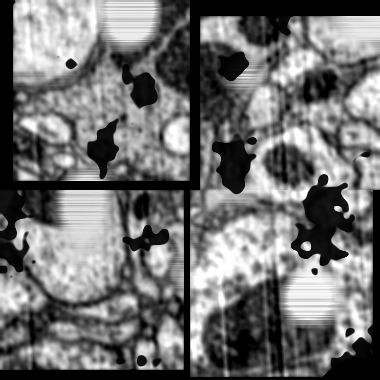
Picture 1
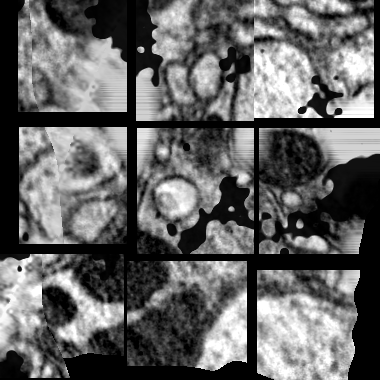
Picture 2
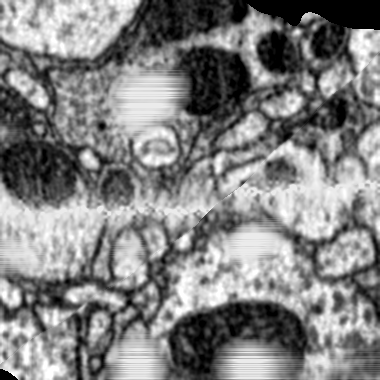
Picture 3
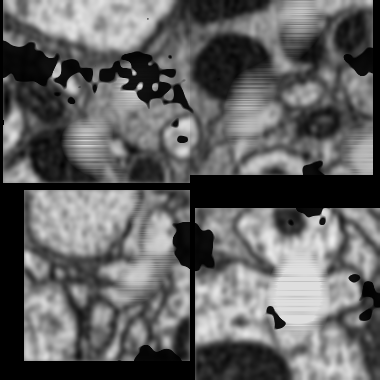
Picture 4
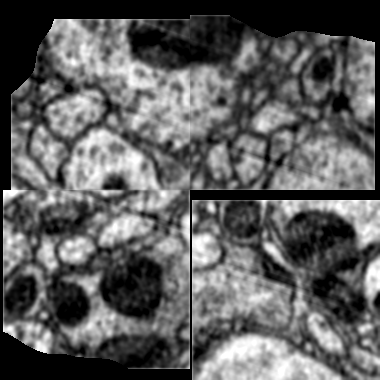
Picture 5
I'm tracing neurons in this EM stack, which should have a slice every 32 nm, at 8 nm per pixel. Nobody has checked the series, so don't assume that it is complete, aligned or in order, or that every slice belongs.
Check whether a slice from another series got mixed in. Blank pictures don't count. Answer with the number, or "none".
none

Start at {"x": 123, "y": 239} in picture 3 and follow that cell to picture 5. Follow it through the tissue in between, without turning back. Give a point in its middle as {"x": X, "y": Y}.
{"x": 249, "y": 155}

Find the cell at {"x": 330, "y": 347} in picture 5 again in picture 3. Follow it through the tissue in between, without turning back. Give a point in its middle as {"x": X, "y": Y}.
{"x": 30, "y": 88}

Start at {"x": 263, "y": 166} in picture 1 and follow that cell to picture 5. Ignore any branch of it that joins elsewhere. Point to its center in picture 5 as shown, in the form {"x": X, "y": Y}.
{"x": 112, "y": 181}

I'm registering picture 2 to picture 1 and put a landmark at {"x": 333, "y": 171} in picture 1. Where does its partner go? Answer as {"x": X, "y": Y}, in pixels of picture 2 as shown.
{"x": 39, "y": 195}

